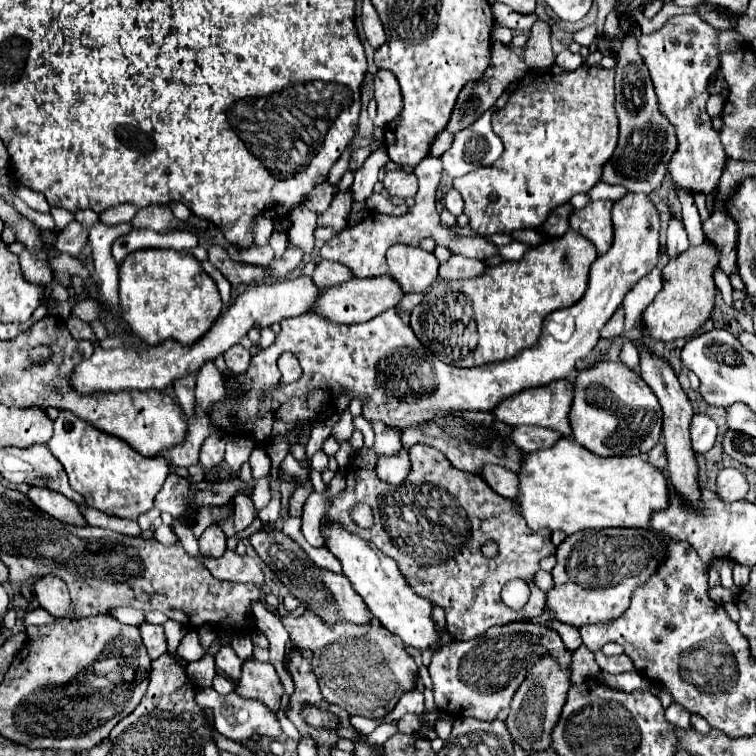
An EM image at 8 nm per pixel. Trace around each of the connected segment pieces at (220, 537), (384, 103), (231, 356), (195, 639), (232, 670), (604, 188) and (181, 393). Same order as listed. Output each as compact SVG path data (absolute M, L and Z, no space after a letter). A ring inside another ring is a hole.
M211 526L203 532L203 536L199 538L199 550L203 556L207 558L219 558L223 556L223 552L227 550L225 546L225 534L219 526Z
M379 70L375 74L375 102L377 102L377 118L375 126L385 128L389 122L399 116L403 100L401 100L401 90L397 78L389 70Z
M241 344L235 346L235 348L229 348L225 352L225 364L227 364L227 368L231 368L237 374L245 374L249 364L251 364L249 350L245 350Z
M191 630L191 632L187 632L183 636L183 640L177 646L177 656L181 656L187 662L195 662L195 660L199 660L199 658L205 656L205 650L201 646L197 630Z
M223 644L221 646L221 650L219 650L219 654L215 656L215 664L217 664L217 668L223 672L223 674L227 674L227 676L231 676L231 678L239 678L241 676L241 658L233 652L233 648L229 646L229 644Z
M597 182L589 192L589 200L591 202L597 202L597 200L619 200L619 196L623 196L627 190L625 188L619 188L619 186L611 186L611 184L605 184L605 182Z
M191 374L191 376L185 376L183 380L177 380L173 388L183 412L187 414L187 418L191 418L195 414L195 376Z

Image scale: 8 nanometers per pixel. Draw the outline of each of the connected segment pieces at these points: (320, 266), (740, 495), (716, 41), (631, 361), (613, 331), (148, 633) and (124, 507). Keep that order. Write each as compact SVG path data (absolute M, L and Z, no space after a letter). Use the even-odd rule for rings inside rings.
M319 260L315 266L315 272L311 276L311 280L319 286L319 288L327 288L333 284L341 284L351 280L351 272L347 272L347 268L343 264L337 262L327 262L327 260Z
M723 468L717 476L717 496L723 502L737 502L743 500L745 494L749 490L749 484L745 480L745 476L735 470L735 468Z
M621 14L619 24L625 36L637 40L637 50L651 74L653 88L659 100L661 114L673 124L677 134L677 150L667 162L667 174L675 188L689 190L691 194L711 194L717 190L727 156L719 134L713 130L711 116L705 112L709 98L707 82L719 70L719 54L735 52L743 44L743 36L735 30L717 30L697 14L673 16L665 26L653 34L643 34L631 14Z
M631 342L623 344L623 348L621 348L621 362L627 364L629 368L633 368L633 370L639 368L639 352L637 352L635 344L631 344Z
M619 308L611 320L603 326L601 330L601 338L615 338L615 336L621 336L623 332L623 308Z
M141 624L139 626L141 636L143 636L143 644L147 648L147 654L151 656L151 660L159 658L161 654L167 652L167 638L163 632L163 626L155 626L155 624Z
M61 410L55 420L49 448L67 470L71 488L85 498L85 506L117 518L137 520L141 514L151 510L157 492L169 476L169 464L163 456L141 456L123 440L99 432L67 410Z

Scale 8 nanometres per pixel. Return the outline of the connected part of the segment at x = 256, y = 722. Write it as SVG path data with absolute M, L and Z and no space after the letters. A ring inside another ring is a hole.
M205 688L205 690L197 690L197 698L201 706L209 706L213 710L213 722L215 722L215 728L219 734L239 742L239 740L245 740L249 738L253 732L257 732L259 736L263 738L271 738L271 740L279 740L283 730L281 730L281 724L277 720L277 716L259 700L249 700L249 698L241 698L237 692L231 692L231 694L217 694L213 688Z

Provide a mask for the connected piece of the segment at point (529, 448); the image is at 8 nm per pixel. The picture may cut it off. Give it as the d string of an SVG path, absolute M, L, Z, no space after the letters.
M515 426L511 428L509 438L521 452L535 452L555 444L555 440L559 440L559 432L551 432L541 426Z

